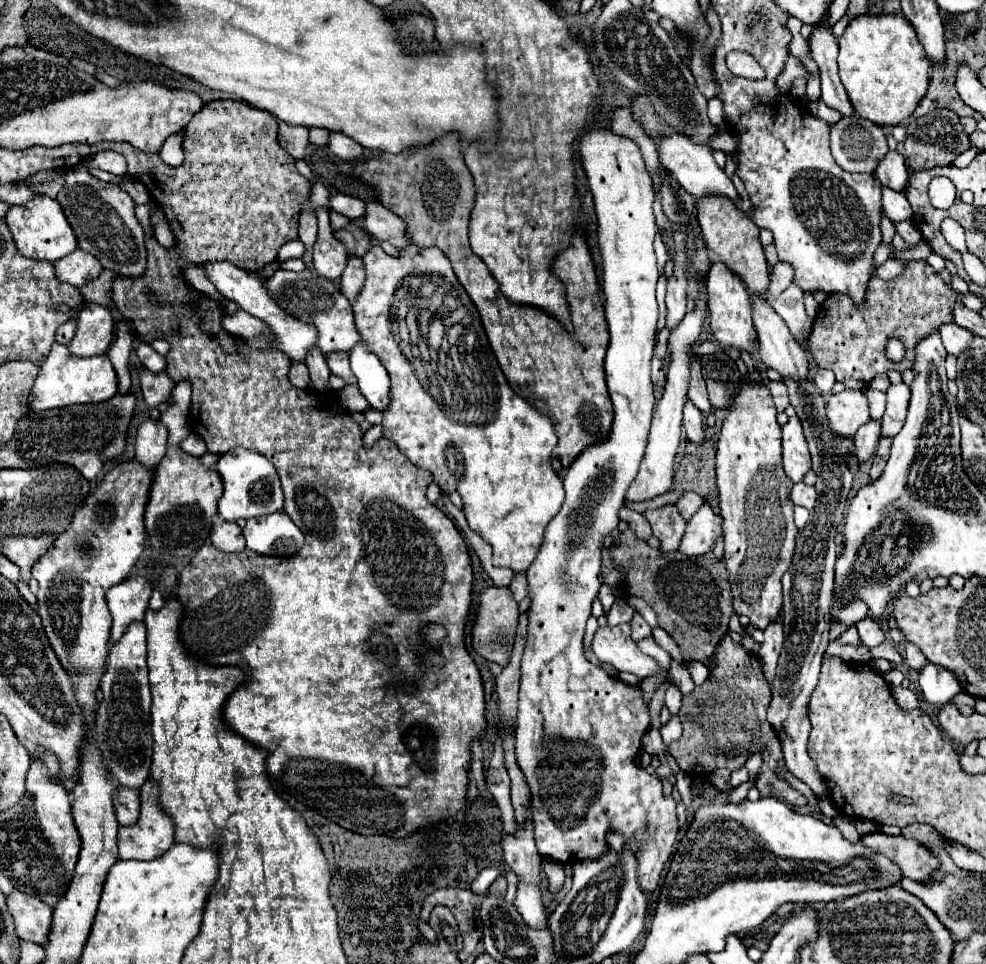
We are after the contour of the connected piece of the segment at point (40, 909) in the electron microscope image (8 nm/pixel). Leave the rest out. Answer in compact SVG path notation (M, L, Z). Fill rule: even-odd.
M14 890L8 898L8 912L14 918L16 934L22 940L30 940L36 944L44 944L50 932L52 908L30 894Z

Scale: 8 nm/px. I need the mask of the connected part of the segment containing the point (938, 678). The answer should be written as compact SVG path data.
M930 662L920 670L918 684L920 684L924 700L936 708L950 704L952 696L960 692L958 678L954 678L950 670L942 666L934 666Z

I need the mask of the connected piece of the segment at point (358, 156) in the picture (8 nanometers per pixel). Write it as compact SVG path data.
M330 134L330 144L328 148L332 150L334 156L338 156L344 162L354 162L354 160L364 160L364 148L358 146L356 142L352 142L348 136L344 134Z

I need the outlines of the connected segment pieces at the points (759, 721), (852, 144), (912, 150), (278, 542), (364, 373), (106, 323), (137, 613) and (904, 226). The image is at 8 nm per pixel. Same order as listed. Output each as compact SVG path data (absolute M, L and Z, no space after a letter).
M726 634L716 648L716 668L710 672L702 686L682 698L680 722L684 732L680 740L668 746L668 752L676 758L678 766L688 776L708 776L714 770L738 770L744 766L750 754L762 752L764 764L756 778L760 796L774 796L792 806L804 806L806 798L794 790L786 780L774 774L776 766L784 766L782 748L776 730L766 722L766 708L770 704L770 686L762 674L762 666L754 654L744 650L742 644L732 642Z
M854 114L852 118L840 118L830 132L830 146L832 146L832 156L834 160L846 170L846 172L872 172L876 170L878 162L886 156L888 152L888 142L882 126L872 124L870 120L860 118Z
M932 110L926 116L910 118L904 122L904 128L908 134L904 142L904 150L912 170L930 170L936 166L948 166L968 146L968 134L964 132L958 116L952 110Z
M286 512L250 518L244 526L246 546L258 554L292 556L304 544L304 534Z
M358 342L350 350L350 364L358 378L358 388L368 400L370 408L380 412L386 410L386 404L390 404L390 378L378 356L374 356L362 342Z
M84 306L76 320L76 334L68 342L68 350L76 356L106 354L112 342L112 314L104 306Z
M144 576L128 578L108 590L106 600L112 614L110 642L118 642L118 638L122 638L130 622L144 620L144 610L148 608L150 594L152 594L152 582Z
M904 220L904 222L896 222L896 232L904 238L904 242L908 244L908 248L914 248L922 242L922 234L920 230L914 226L914 222Z

